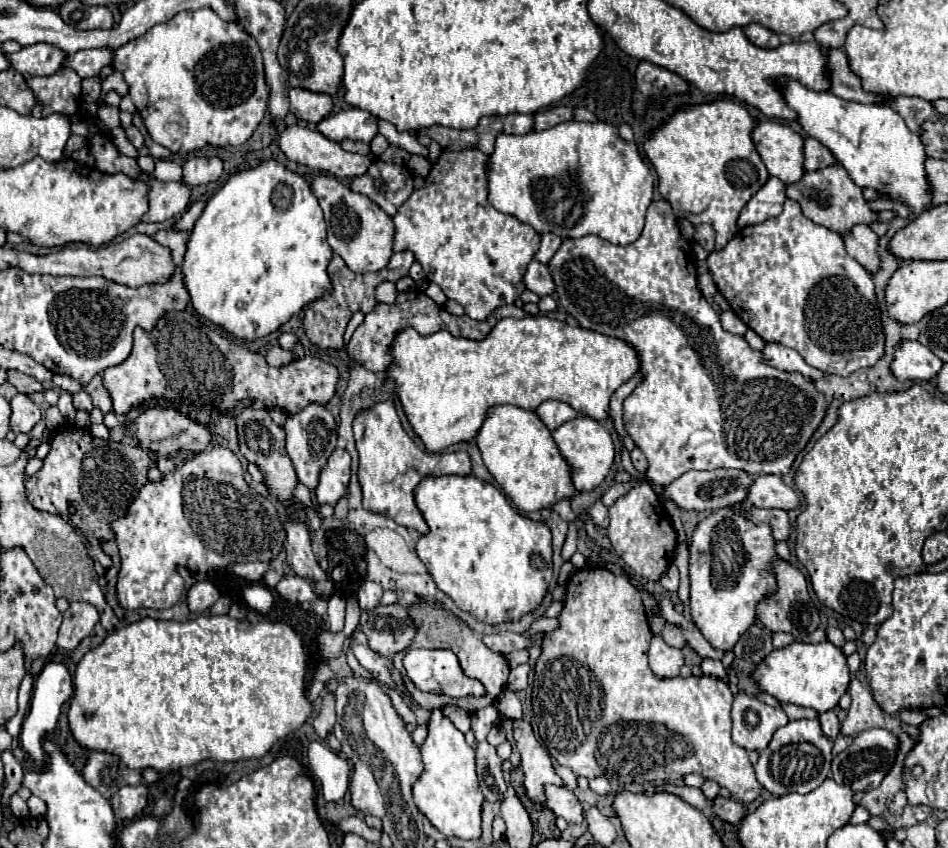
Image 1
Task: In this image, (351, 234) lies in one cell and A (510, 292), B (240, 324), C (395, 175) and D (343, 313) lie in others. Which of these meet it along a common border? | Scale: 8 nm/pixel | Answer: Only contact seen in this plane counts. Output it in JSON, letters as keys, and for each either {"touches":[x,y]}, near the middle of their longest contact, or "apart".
{"A":{"touches":[393,234]},"B":{"touches":[322,212]},"C":{"touches":[371,200]},"D":{"touches":[353,270]}}

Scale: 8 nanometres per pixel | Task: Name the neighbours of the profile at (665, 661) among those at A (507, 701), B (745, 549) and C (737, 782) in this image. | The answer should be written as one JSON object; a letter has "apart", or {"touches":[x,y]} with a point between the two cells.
{"A":"apart","B":"apart","C":{"touches":[650,666]}}

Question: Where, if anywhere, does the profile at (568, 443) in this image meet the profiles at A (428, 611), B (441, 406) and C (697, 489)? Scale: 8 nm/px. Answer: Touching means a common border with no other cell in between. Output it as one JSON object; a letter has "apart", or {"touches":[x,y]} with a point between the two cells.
{"A":"apart","B":{"touches":[590,417]},"C":"apart"}

